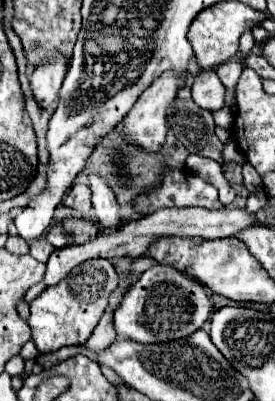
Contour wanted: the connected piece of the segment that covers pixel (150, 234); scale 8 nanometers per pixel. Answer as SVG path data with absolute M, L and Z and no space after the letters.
M226 206L222 210L204 210L204 208L164 208L158 210L150 216L144 216L140 220L132 220L128 224L124 224L120 230L112 232L112 234L100 234L96 238L92 238L90 242L84 244L76 244L76 246L66 246L66 248L58 248L52 252L48 264L46 264L46 276L44 276L44 284L52 286L58 284L62 278L66 278L66 274L82 264L84 260L92 260L92 258L122 258L124 254L130 258L140 258L148 246L156 240L156 238L164 238L164 236L196 236L196 238L204 238L204 240L218 240L218 238L228 238L238 234L244 228L256 226L256 218L254 214L246 212L244 208L236 208L236 206Z

